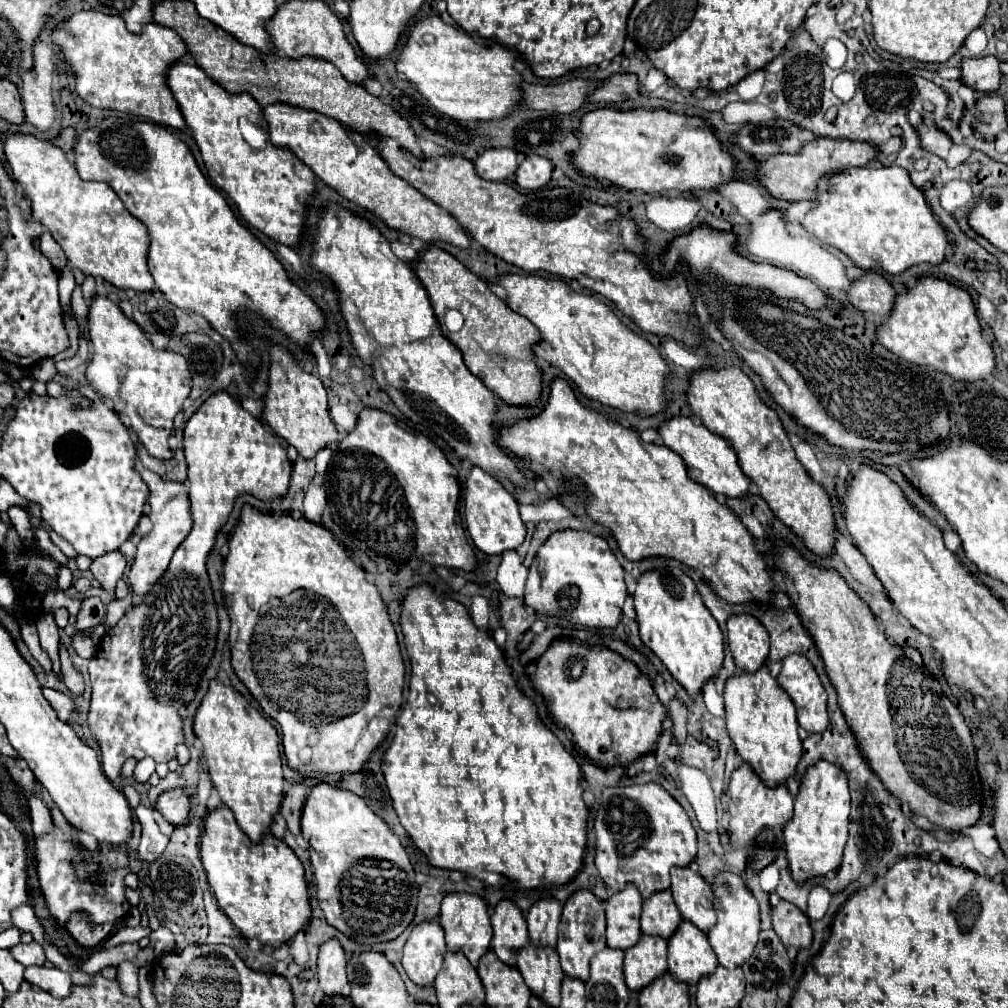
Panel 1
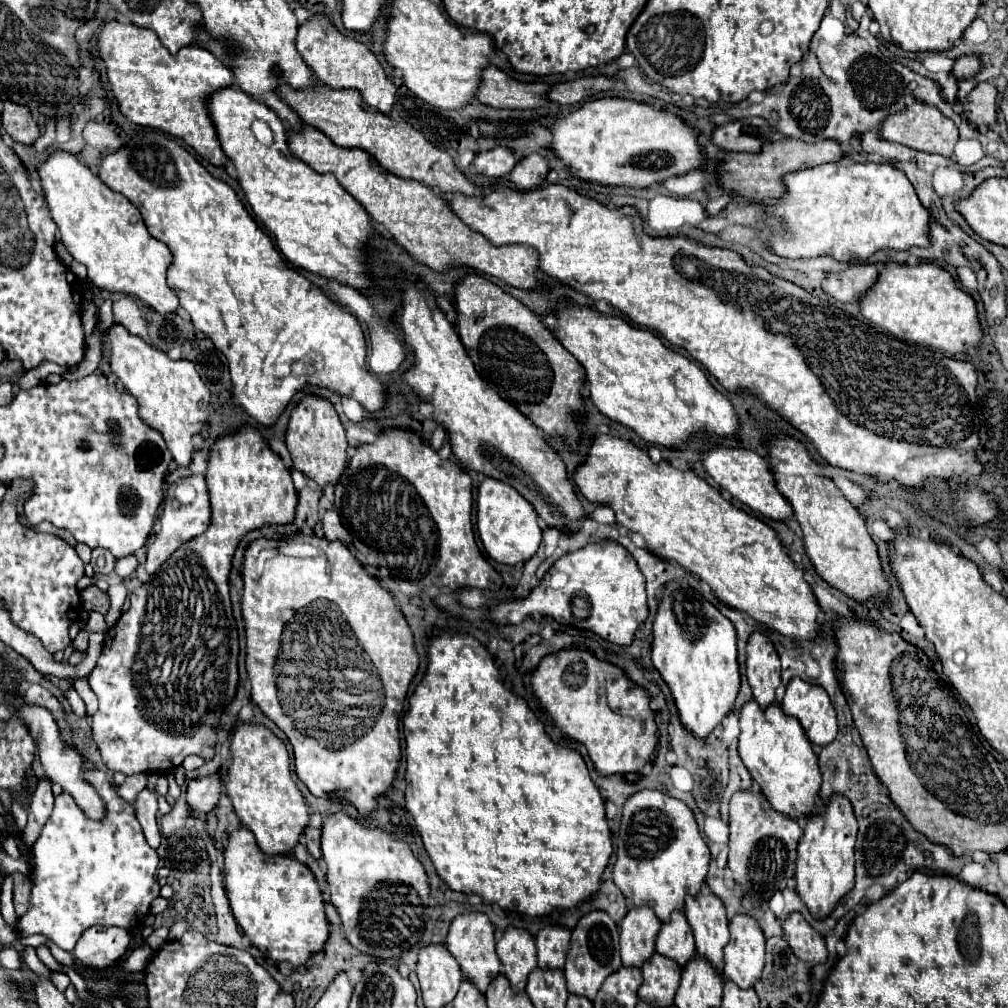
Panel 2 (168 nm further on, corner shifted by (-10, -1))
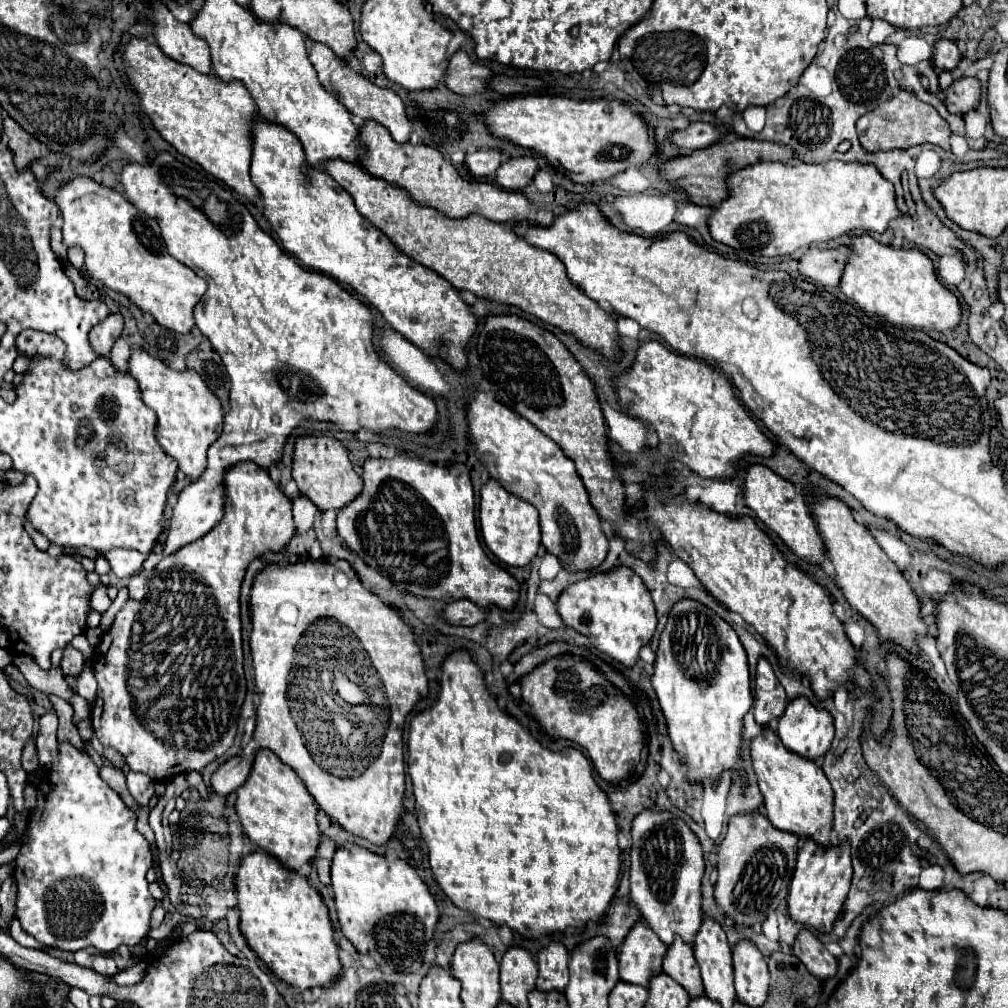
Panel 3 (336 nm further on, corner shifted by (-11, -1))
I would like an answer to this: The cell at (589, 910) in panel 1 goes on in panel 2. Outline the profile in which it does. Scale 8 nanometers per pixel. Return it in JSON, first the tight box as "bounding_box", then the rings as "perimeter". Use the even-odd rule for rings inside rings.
{"bounding_box":[565,909,621,999],"perimeter":[[[591,909],[587,915],[579,919],[579,923],[573,929],[571,935],[571,945],[567,953],[567,963],[565,963],[565,979],[567,979],[567,989],[569,993],[583,995],[587,999],[595,999],[597,989],[605,981],[607,975],[617,971],[621,967],[619,959],[619,927],[617,923],[609,917],[609,913],[601,909]]]}

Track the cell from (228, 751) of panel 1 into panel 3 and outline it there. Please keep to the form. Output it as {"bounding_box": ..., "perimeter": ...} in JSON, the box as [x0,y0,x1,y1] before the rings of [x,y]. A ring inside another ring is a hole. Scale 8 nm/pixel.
{"bounding_box":[236,749,320,871],"perimeter":[[[262,749],[256,753],[250,777],[242,787],[238,787],[236,795],[236,813],[244,833],[260,849],[278,859],[290,871],[298,871],[314,859],[320,843],[320,829],[316,821],[318,805],[292,767],[282,763],[272,751]]]}

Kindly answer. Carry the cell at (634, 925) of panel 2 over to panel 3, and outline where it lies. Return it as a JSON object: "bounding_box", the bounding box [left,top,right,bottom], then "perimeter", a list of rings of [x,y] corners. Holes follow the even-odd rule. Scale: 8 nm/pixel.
{"bounding_box":[620,921,668,989],"perimeter":[[[640,921],[630,929],[620,947],[620,979],[648,989],[650,979],[662,973],[662,959],[666,951],[668,947],[658,939],[658,935],[644,921]]]}

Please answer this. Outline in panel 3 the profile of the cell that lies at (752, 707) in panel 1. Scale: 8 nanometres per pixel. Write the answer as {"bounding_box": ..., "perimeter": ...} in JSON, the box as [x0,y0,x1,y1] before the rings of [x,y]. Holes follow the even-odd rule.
{"bounding_box":[750,727,834,847],"perimeter":[[[768,727],[760,737],[752,739],[750,755],[764,797],[768,821],[780,831],[796,833],[798,837],[810,837],[820,847],[828,847],[834,821],[834,793],[824,771],[814,761],[806,761],[804,757],[790,753],[780,743],[778,735]]]}

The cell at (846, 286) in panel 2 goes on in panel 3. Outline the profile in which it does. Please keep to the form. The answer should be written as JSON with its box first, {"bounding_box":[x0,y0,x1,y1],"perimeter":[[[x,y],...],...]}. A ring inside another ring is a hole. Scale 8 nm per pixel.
{"bounding_box":[798,249,846,287],"perimeter":[[[806,249],[798,263],[800,273],[810,281],[824,287],[838,287],[846,259],[842,249]]]}

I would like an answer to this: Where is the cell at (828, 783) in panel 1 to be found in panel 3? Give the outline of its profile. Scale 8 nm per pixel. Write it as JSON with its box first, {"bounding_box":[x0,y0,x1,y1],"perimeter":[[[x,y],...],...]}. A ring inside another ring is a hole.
{"bounding_box":[786,841,852,933],"perimeter":[[[804,841],[798,851],[796,869],[788,887],[786,907],[788,915],[796,923],[812,925],[820,933],[830,933],[842,905],[846,901],[852,879],[852,863],[850,863],[850,845],[838,847],[820,847],[814,841]]]}

